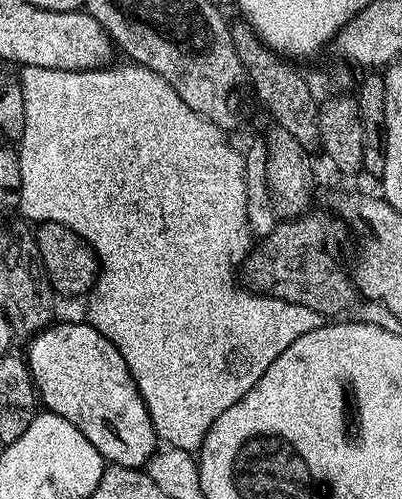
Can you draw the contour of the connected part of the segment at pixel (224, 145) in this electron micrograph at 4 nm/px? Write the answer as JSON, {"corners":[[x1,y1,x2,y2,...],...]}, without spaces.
{"corners":[[126,65,130,67,114,67,107,66,105,69,97,71,61,71,60,69,44,69,43,67,22,67,20,71,20,80,24,97,24,129,20,139,17,140,16,150,19,159,20,169,20,189,17,193,17,210,20,209,27,215,27,220,34,219,38,223,59,223,68,229,72,229,72,233,76,233,85,241,94,251,95,257,98,259,98,277,94,280,93,286,88,292,86,303,85,318,93,325,100,334,112,343,120,353,120,357,124,359,130,375,134,379,134,383,138,387,140,397,144,401,144,405,150,414,150,420,154,426,155,436,159,440,162,439,163,444,170,447,179,447,182,450,193,452,195,449,201,448,206,430,214,424,216,417,220,417,220,413,224,413,228,409,232,409,232,405,236,405,236,401,240,401,248,393,248,389,252,389,252,385,256,385,256,381,260,381,260,377,268,369,268,365,272,365,272,361,276,361,280,357,280,353,284,353,284,349,288,349,288,345,292,345,292,341,296,341,296,337,304,337,304,333,312,333,312,329,323,326,323,316,318,315,312,309,301,307,295,303,289,303,283,299,273,299,270,295,255,293,245,286,234,284,234,274,239,274,240,268,245,264,247,255,252,250,252,232,250,230,250,218,248,217,248,193,246,192,246,160,241,150,237,151,232,144,226,140,227,132,223,128,218,127,212,121,208,121,200,113,196,113,196,109,192,109,180,97,180,93,176,93,176,89,172,89,172,85,168,85,168,81,164,81,164,77,160,77,152,69,141,65]]}

